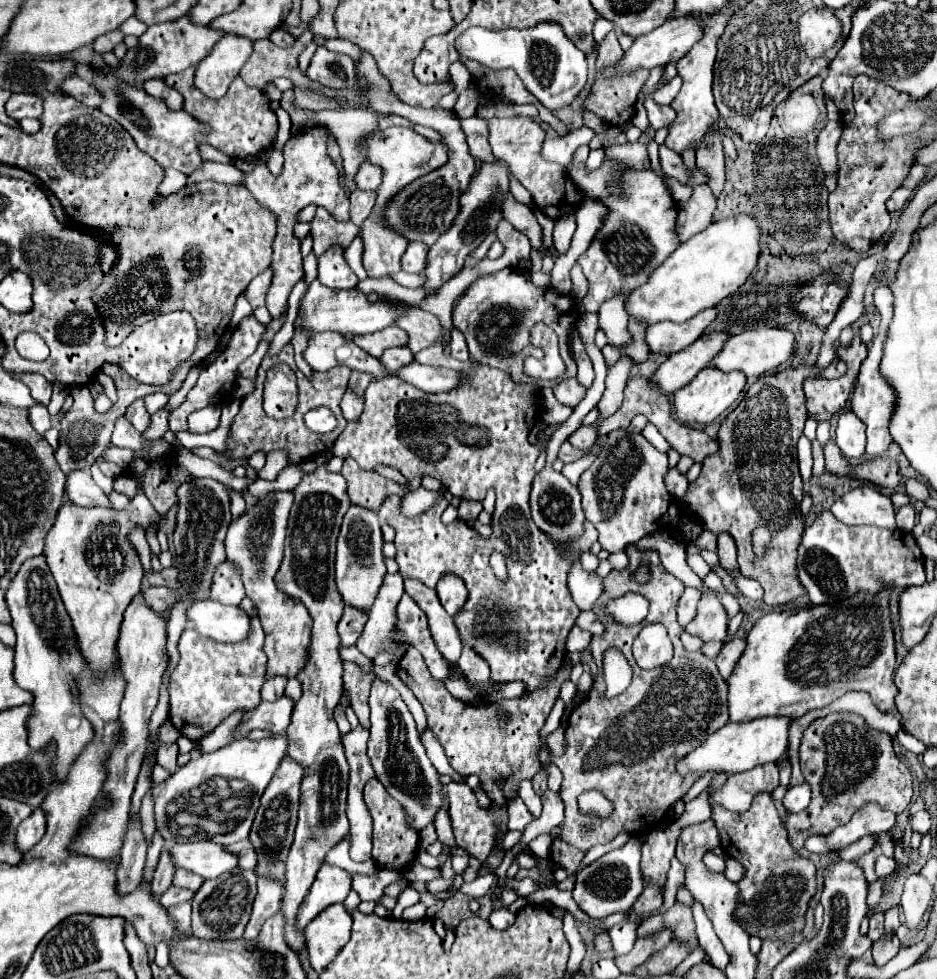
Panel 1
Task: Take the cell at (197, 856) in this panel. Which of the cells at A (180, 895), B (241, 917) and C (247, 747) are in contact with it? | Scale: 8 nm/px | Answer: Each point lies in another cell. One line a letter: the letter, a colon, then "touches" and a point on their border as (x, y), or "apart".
A: apart
B: touches (221, 873)
C: touches (197, 841)

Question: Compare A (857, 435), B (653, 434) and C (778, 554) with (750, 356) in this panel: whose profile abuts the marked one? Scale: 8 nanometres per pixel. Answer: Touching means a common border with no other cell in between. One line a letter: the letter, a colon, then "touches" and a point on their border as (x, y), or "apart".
A: apart
B: apart
C: touches (769, 372)

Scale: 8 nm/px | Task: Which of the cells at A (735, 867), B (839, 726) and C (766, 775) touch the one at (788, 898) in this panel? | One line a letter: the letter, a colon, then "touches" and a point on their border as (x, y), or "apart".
A: touches (742, 865)
B: touches (789, 839)
C: touches (743, 811)

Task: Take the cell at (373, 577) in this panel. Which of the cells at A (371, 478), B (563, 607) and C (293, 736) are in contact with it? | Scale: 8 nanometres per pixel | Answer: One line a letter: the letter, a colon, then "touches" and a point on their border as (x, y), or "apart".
A: touches (364, 506)
B: touches (379, 517)
C: touches (335, 557)

